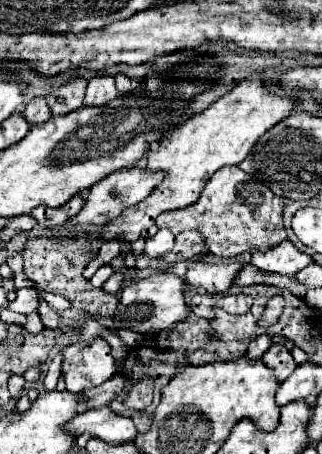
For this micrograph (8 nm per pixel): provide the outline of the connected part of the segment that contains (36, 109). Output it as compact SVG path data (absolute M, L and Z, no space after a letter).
M35 96L35 98L27 104L23 116L25 116L27 122L31 122L31 124L47 122L47 120L51 118L51 110L47 108L47 98L45 98L45 96Z

